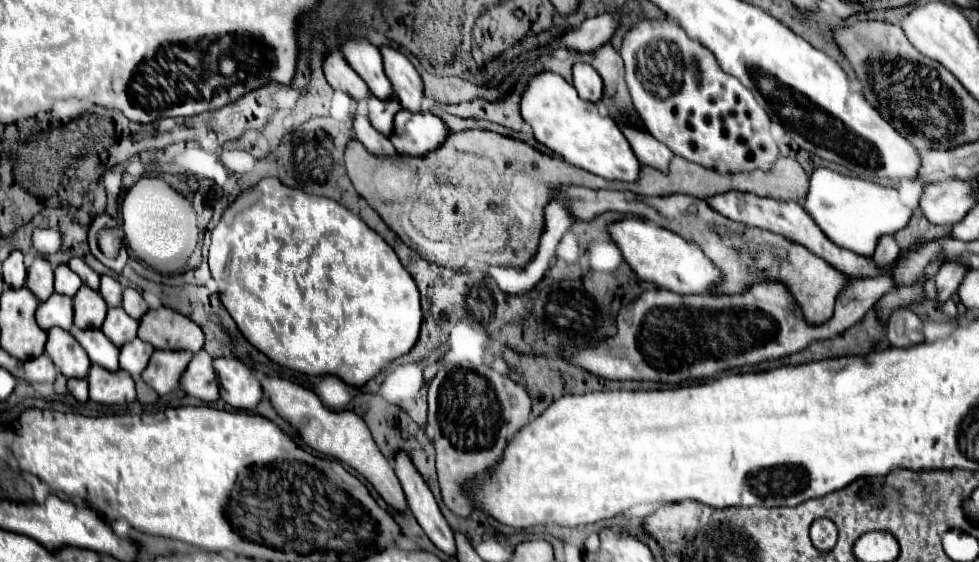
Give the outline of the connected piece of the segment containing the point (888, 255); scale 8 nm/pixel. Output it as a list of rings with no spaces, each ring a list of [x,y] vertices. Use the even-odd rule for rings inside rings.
[[[886,236],[886,238],[880,238],[880,242],[878,242],[878,246],[876,246],[876,250],[874,250],[874,254],[872,254],[872,258],[874,258],[874,264],[880,268],[884,268],[886,264],[890,264],[890,262],[894,262],[894,258],[898,256],[898,252],[900,252],[900,248],[898,248],[898,244],[894,242],[894,236]]]

